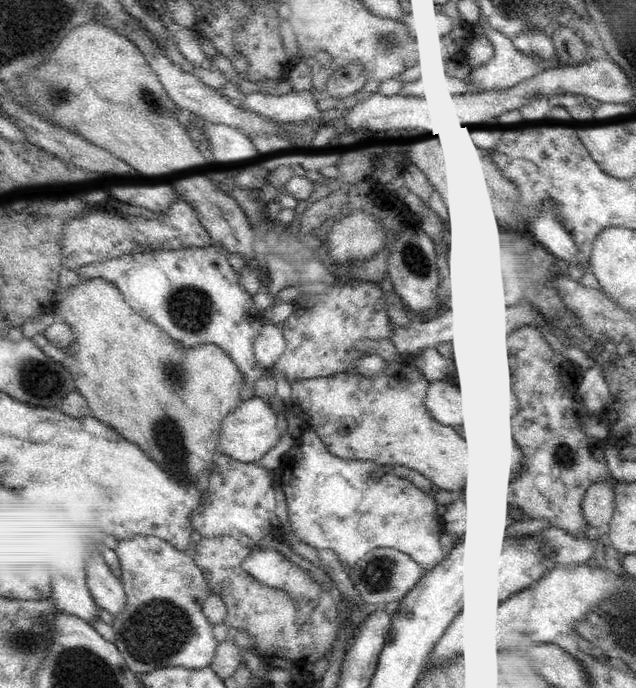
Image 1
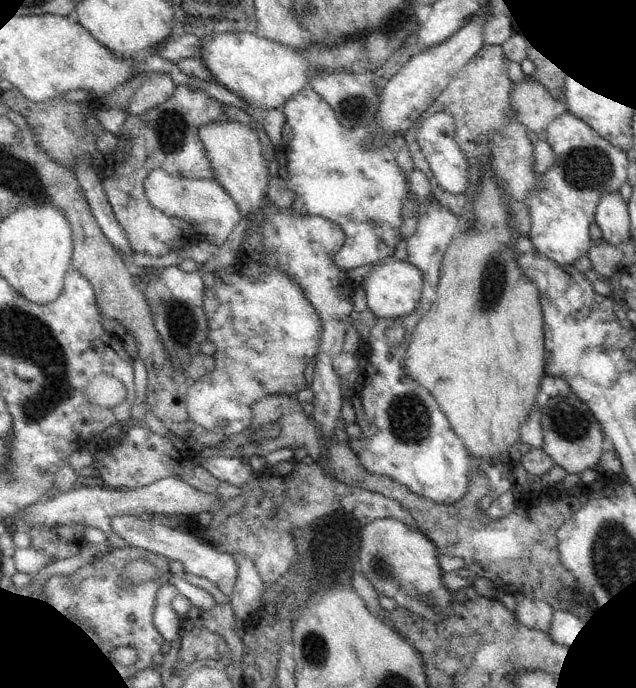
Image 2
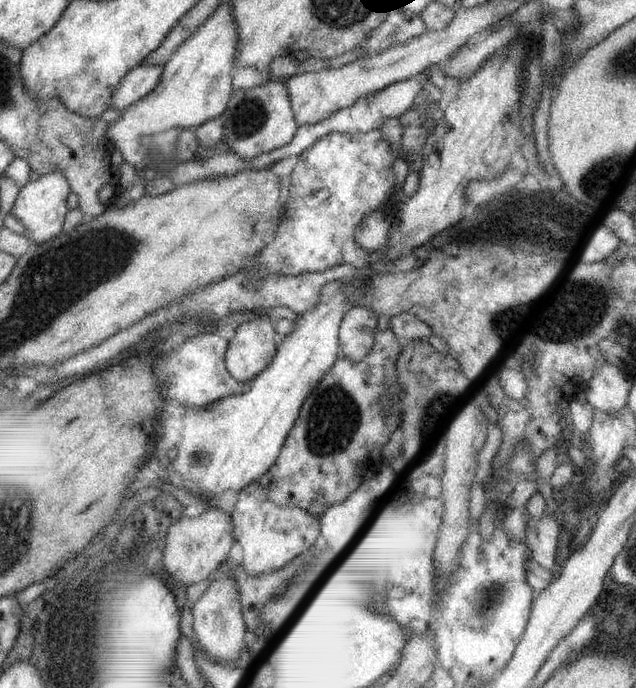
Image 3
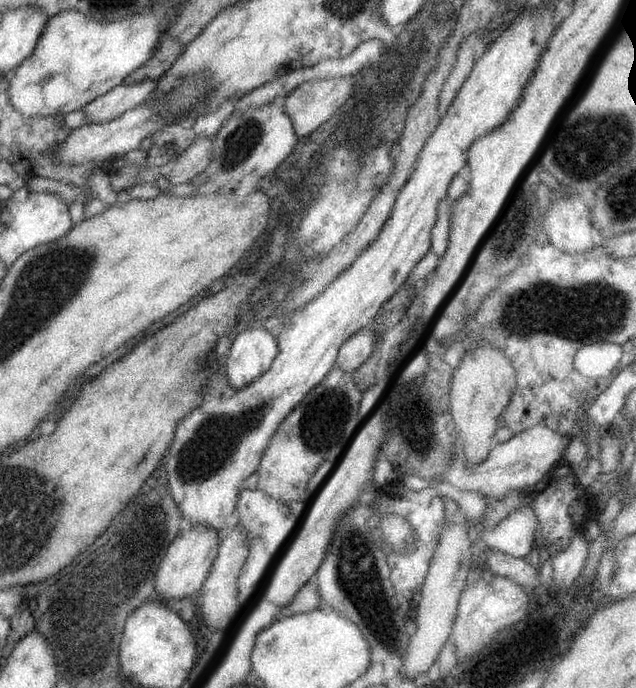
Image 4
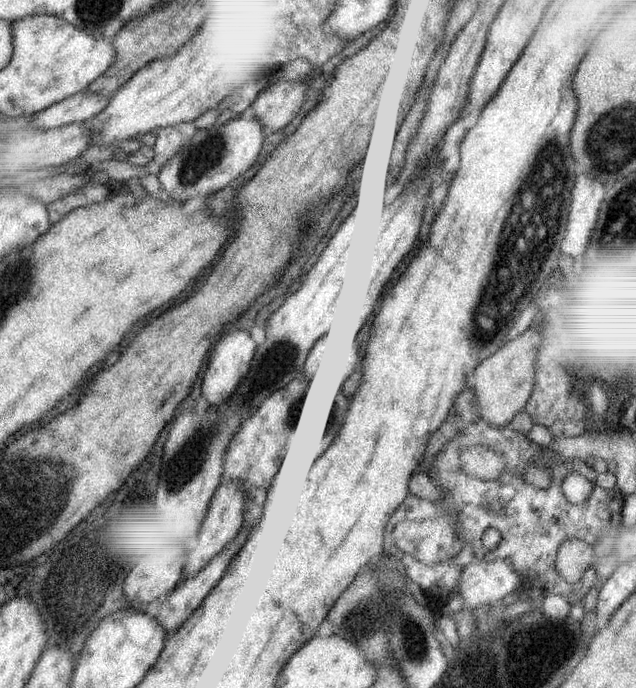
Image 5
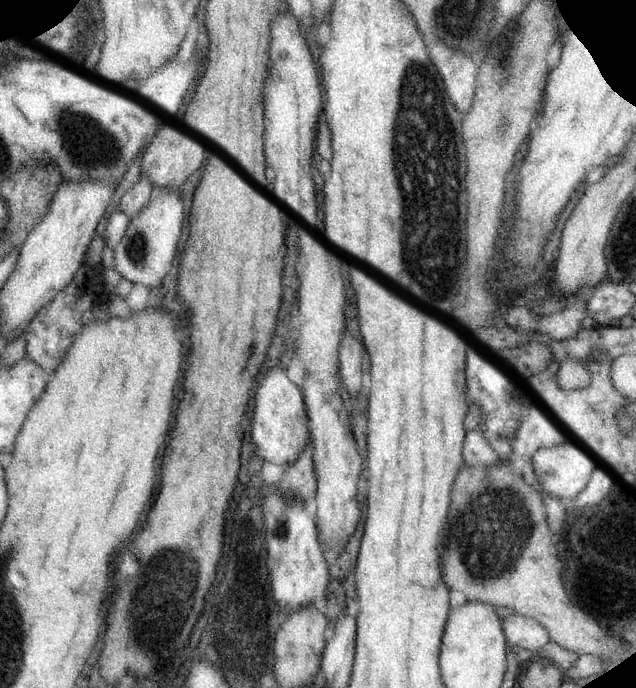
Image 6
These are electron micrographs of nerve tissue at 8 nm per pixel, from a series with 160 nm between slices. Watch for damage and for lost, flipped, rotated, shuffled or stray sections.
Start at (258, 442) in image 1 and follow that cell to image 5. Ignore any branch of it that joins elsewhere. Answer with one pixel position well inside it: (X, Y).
(230, 363)

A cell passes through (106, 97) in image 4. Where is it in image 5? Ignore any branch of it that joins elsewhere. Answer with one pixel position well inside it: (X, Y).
(80, 107)

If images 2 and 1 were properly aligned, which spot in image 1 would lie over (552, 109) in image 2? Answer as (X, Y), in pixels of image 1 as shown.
(215, 661)

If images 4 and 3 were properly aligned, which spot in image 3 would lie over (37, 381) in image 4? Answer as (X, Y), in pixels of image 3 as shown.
(36, 381)

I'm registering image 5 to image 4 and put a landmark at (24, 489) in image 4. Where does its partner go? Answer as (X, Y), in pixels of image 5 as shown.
(11, 483)

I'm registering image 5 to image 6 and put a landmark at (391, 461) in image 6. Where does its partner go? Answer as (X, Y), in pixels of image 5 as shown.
(319, 492)

